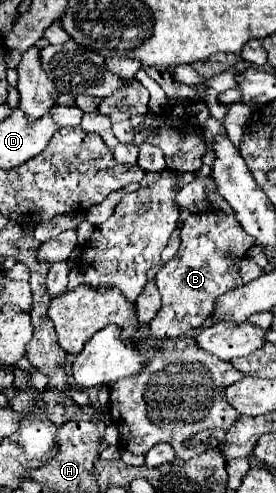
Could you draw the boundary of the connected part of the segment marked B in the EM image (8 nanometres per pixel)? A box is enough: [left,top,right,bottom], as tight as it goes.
[149,212,255,340]

